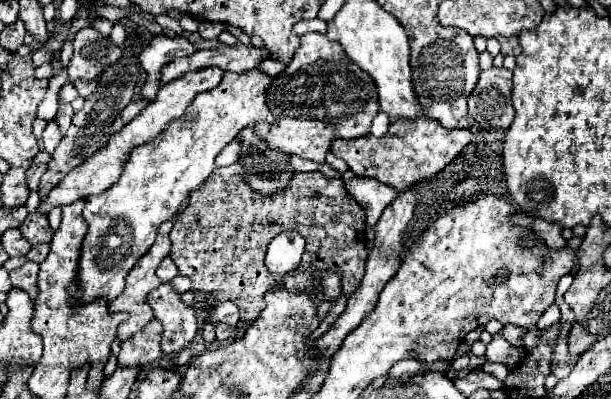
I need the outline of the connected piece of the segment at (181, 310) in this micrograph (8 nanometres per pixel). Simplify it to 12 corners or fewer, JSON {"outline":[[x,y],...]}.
{"outline":[[162,284],[148,296],[162,322],[160,348],[180,352],[196,336],[196,312]]}

